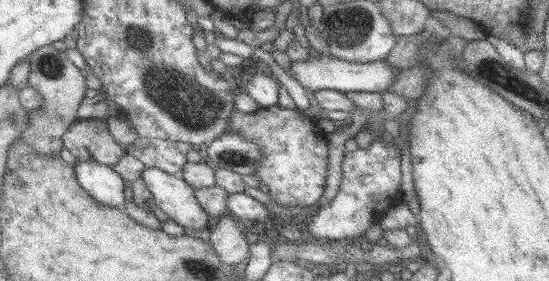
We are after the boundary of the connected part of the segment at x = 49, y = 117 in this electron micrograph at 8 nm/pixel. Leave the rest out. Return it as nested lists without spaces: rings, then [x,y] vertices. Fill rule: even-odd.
[[[49,45],[36,50],[30,58],[33,62],[30,85],[43,94],[46,98],[46,105],[40,111],[31,112],[32,125],[20,139],[30,143],[43,155],[58,155],[66,147],[65,134],[80,119],[82,102],[88,96],[88,79],[82,74],[82,69],[70,58],[68,51],[58,50],[56,46]]]

